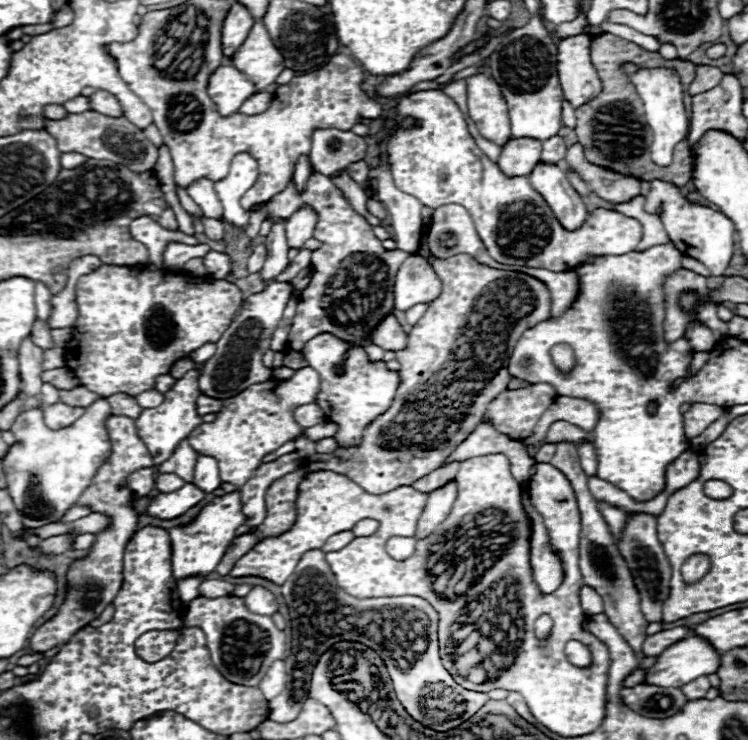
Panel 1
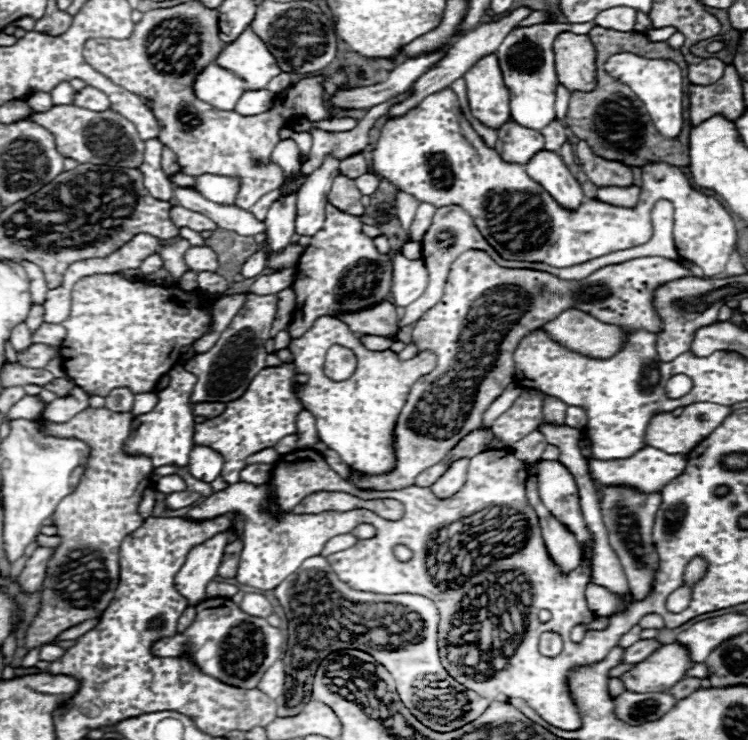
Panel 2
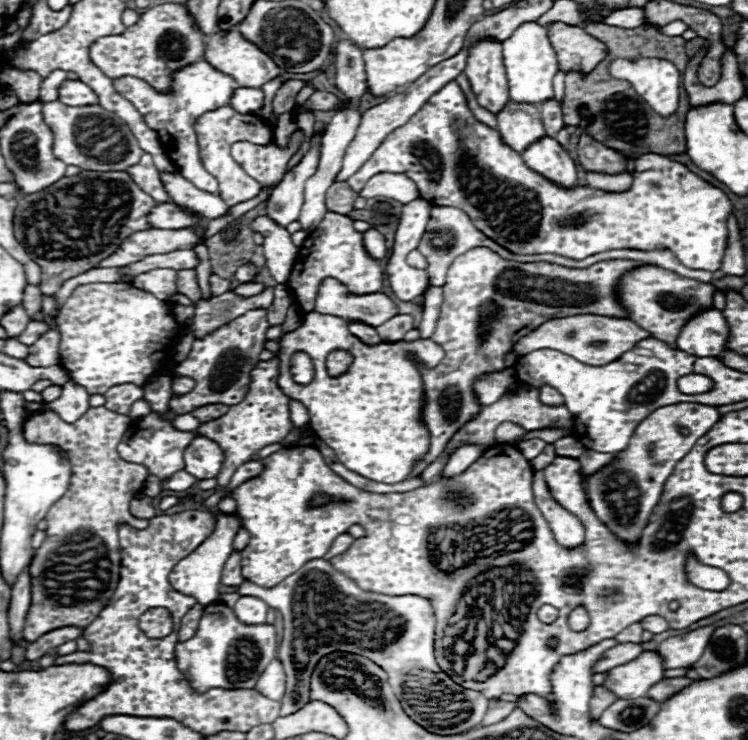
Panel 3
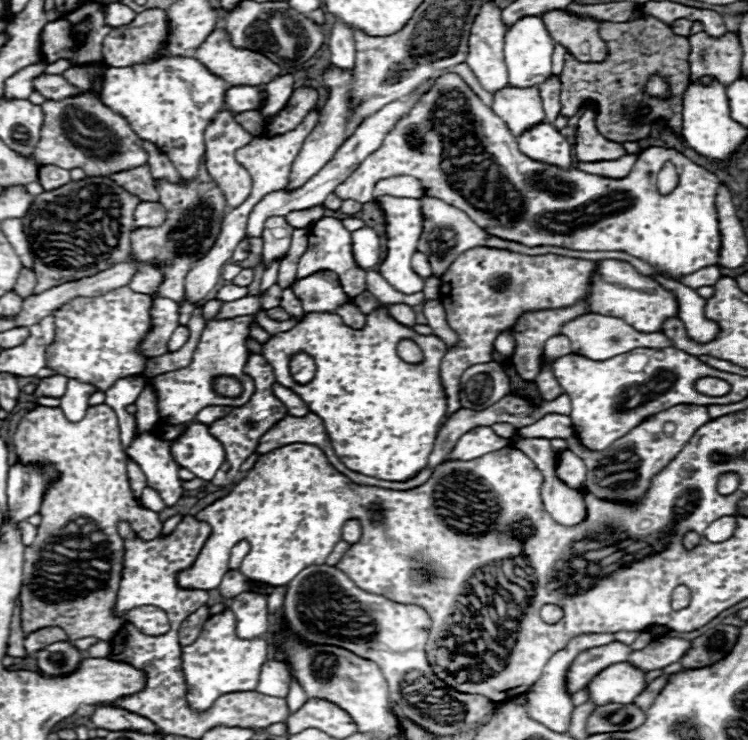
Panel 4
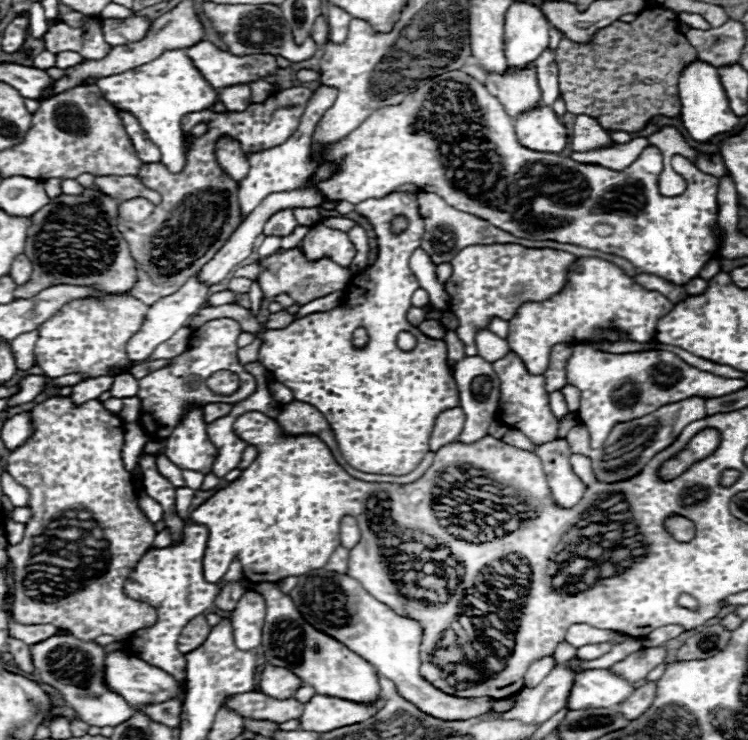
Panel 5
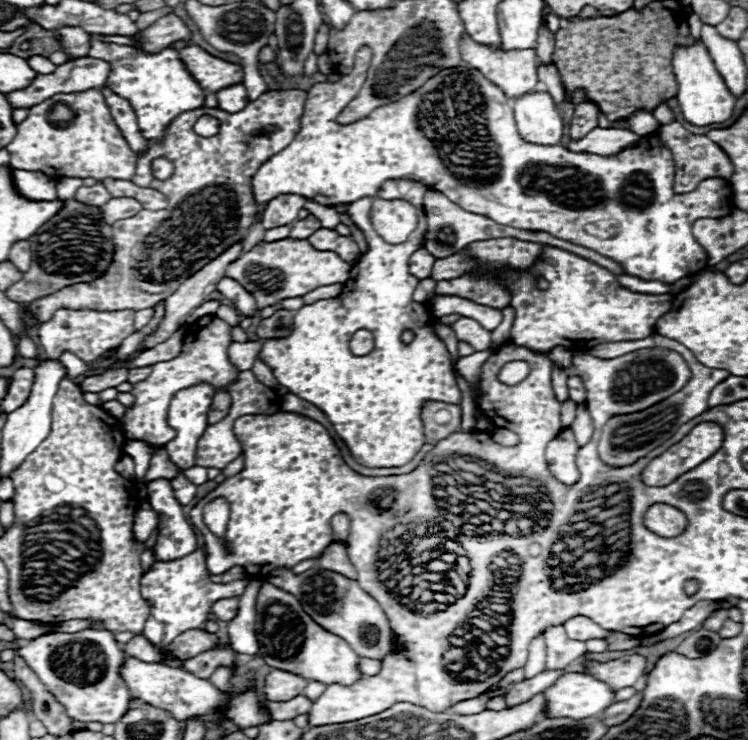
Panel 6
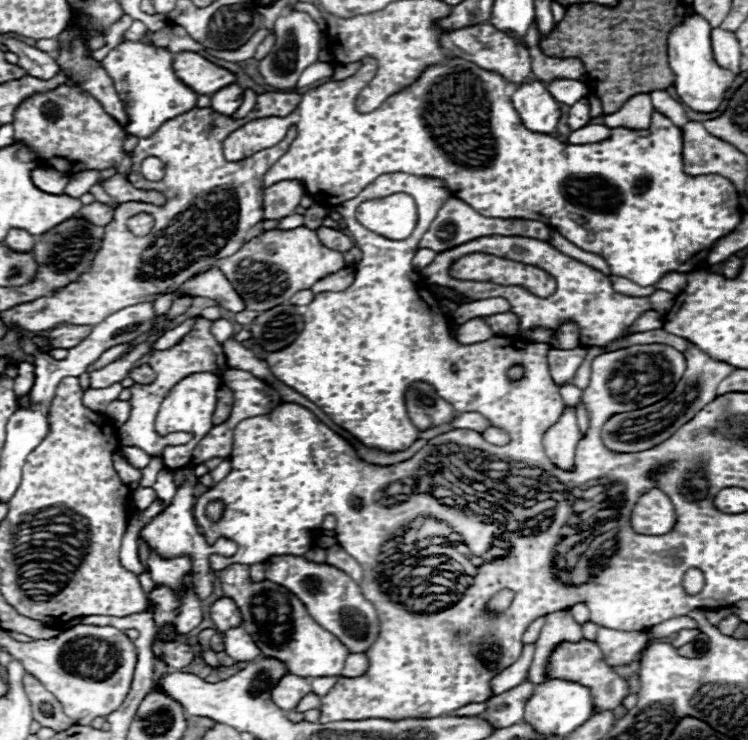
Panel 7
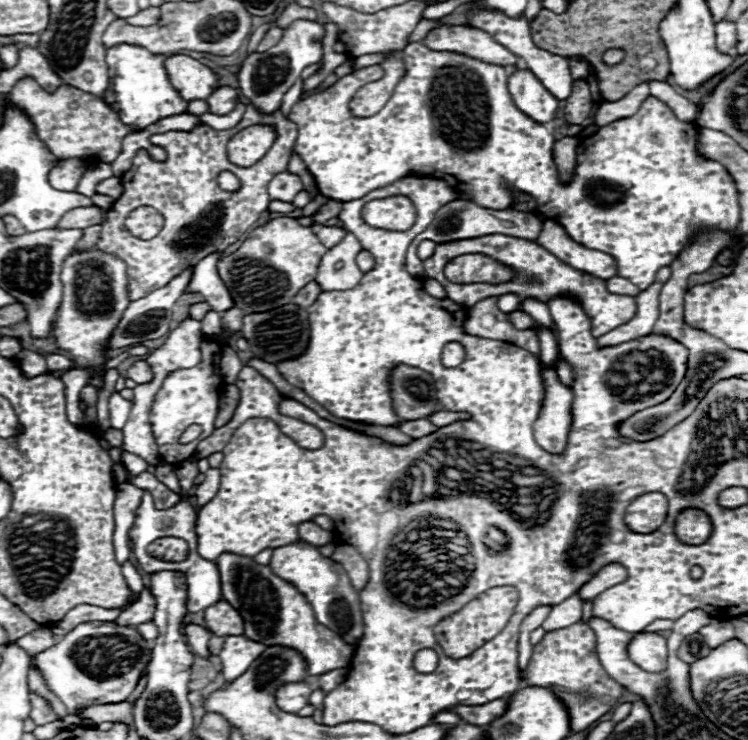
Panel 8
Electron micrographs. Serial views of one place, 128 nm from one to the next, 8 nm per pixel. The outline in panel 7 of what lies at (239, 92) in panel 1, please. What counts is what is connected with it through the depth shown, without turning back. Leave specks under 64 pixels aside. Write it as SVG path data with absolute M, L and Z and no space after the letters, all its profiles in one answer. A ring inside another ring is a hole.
M122 42L108 52L102 65L114 83L122 101L126 102L128 114L128 134L132 136L152 136L166 120L176 118L184 112L196 108L198 94L186 88L172 70L174 54L166 48L146 46L144 42ZM148 157L142 162L142 174L148 180L162 180L165 175L164 163L156 157Z

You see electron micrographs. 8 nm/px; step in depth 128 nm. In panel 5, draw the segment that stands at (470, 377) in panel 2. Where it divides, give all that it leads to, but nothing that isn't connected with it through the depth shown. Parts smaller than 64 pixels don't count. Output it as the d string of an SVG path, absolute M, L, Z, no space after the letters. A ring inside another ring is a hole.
M490 244L490 246L470 246L464 248L458 256L454 256L452 264L452 276L444 282L444 290L450 296L450 312L458 318L458 336L464 342L466 356L478 356L476 348L476 334L478 330L486 330L490 320L498 316L500 320L510 320L514 312L526 304L526 302L542 302L548 300L554 294L560 294L566 286L566 276L570 272L570 266L576 262L574 254L552 250L552 248L524 248L518 244Z

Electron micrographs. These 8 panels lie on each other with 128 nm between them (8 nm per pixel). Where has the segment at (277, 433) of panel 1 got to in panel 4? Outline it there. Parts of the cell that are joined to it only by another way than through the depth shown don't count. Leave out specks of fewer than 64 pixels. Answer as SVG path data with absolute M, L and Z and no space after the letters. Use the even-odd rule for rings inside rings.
M252 354L252 356L248 358L248 364L246 364L246 370L244 370L244 372L250 374L252 380L254 380L254 386L256 386L254 396L252 396L242 408L234 408L228 416L224 416L222 420L216 420L214 424L208 426L210 434L224 446L224 452L226 452L224 464L222 464L222 468L216 472L214 480L212 480L214 486L222 486L222 488L224 488L224 486L230 486L232 476L240 472L240 466L242 466L242 464L246 462L246 458L258 448L260 438L262 438L274 424L278 424L278 420L282 420L282 418L288 414L288 412L286 412L286 406L284 406L284 404L274 396L274 392L272 392L272 386L274 386L274 382L276 382L276 378L274 378L272 366L268 364L268 360L266 360L264 356Z

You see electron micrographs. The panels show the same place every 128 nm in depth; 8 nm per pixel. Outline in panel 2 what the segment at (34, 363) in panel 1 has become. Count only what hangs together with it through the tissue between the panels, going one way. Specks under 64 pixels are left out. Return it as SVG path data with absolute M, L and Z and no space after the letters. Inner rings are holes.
M18 324L14 330L12 330L12 336L10 336L10 342L12 342L12 348L16 352L24 352L28 350L34 342L32 342L32 332L26 328L26 324Z

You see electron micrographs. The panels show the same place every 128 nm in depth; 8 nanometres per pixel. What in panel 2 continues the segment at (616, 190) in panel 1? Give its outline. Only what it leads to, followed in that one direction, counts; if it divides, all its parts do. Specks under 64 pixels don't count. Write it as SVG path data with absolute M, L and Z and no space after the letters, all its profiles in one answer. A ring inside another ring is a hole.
M578 142L576 146L576 158L582 166L582 170L586 172L588 180L592 184L596 184L598 188L602 186L632 186L632 170L626 168L624 164L618 164L614 160L604 160L600 156L594 156L592 150L588 148L586 142Z

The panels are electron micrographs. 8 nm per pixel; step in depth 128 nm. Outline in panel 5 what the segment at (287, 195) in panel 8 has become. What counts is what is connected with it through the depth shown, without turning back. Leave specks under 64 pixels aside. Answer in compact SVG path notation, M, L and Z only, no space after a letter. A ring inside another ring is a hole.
M282 210L278 214L274 214L266 224L264 224L264 236L290 236L296 230L296 218L292 216L292 210Z

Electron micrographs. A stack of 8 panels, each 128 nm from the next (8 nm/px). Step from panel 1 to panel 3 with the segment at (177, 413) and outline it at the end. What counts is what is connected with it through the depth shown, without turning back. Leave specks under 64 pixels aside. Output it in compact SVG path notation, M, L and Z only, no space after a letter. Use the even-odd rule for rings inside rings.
M170 374L172 376L172 394L180 396L180 394L186 394L194 388L194 380L188 378L188 376L178 376L178 374ZM166 410L164 416L160 416L158 412L150 412L144 418L138 418L130 424L130 428L126 430L126 434L122 436L122 442L118 444L118 454L122 460L126 462L136 462L142 464L150 470L152 476L158 476L160 480L168 478L170 474L178 472L184 468L184 450L190 444L190 440L194 440L194 432L182 432L174 428L174 418L178 414Z

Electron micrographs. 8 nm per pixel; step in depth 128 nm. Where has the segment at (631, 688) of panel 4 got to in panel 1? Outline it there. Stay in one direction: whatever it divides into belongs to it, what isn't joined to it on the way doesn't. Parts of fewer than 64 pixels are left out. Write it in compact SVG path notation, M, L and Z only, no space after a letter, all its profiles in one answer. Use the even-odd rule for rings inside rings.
M688 636L686 640L674 644L674 648L666 648L658 662L648 668L646 684L670 688L684 686L700 676L716 674L720 668L720 652L714 652L706 640L698 640L698 636Z

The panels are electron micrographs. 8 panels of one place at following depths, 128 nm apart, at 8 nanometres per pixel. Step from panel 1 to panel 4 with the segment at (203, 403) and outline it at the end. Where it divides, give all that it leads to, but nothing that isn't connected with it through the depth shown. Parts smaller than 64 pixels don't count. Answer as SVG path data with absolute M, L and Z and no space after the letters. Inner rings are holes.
M208 406L204 408L202 412L198 412L196 420L198 420L198 422L202 422L202 424L212 424L214 420L218 420L218 418L226 416L230 410L232 410L232 407L229 406Z

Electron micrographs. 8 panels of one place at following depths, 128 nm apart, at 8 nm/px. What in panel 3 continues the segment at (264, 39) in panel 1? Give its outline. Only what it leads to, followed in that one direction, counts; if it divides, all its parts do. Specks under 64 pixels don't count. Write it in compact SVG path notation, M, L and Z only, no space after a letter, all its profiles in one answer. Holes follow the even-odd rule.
M236 30L216 32L214 36L210 36L208 42L206 42L204 60L210 66L214 66L216 70L232 76L242 88L262 88L266 82L270 82L272 78L282 74L282 70L274 64L274 60L270 56L266 56L256 44L252 44L250 40L240 36L240 32L236 32Z

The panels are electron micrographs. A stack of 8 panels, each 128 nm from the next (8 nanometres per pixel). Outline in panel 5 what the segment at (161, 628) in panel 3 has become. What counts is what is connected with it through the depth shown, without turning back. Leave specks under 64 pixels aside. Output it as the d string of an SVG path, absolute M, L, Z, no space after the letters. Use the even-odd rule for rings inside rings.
M50 398L30 410L34 432L30 440L6 456L6 472L30 490L32 520L26 524L24 540L18 546L8 546L8 556L16 568L14 588L14 620L20 624L54 624L70 632L78 640L92 640L110 634L124 640L136 630L156 624L158 612L144 602L130 600L124 594L124 582L142 554L152 546L156 530L138 506L138 492L132 474L124 468L124 422L118 414L104 408L102 402L90 400L74 406L66 398Z

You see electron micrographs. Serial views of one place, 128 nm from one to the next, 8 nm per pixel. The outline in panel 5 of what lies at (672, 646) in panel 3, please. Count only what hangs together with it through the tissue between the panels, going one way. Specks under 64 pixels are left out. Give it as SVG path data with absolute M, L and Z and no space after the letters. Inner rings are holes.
M664 646L658 648L642 648L634 654L630 654L628 658L620 660L618 664L614 664L610 670L630 682L638 682L642 678L646 678L646 674L650 670L654 670L658 664L662 664L666 660L668 652Z

